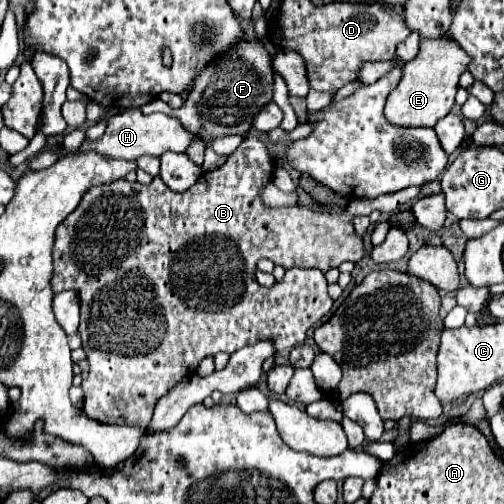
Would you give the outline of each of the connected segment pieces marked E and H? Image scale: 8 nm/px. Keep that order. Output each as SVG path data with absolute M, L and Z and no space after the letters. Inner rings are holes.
M444 36L436 40L422 38L418 56L402 66L402 80L388 96L384 110L386 120L398 128L432 128L440 118L444 118L452 110L454 96L458 90L458 78L462 72L466 72L468 62L470 56L452 40Z
M140 108L134 110L126 110L122 114L114 114L108 118L108 126L106 132L100 140L96 142L84 142L80 152L88 152L88 150L96 150L104 156L112 156L112 158L124 158L124 160L136 160L142 154L150 154L150 156L162 156L164 152L186 152L188 144L198 140L198 136L190 134L184 126L180 126L176 122L176 118L170 118L166 114L150 114L144 116L140 112Z

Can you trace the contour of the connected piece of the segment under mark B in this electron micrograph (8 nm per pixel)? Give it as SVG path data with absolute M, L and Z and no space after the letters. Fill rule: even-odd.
M248 136L240 148L230 154L228 162L212 172L204 172L198 182L194 186L190 186L190 190L186 192L172 192L160 176L156 176L150 184L140 184L140 182L128 182L128 180L116 180L104 186L96 186L92 190L88 190L82 198L82 202L78 204L78 208L56 228L56 242L54 242L54 250L52 250L52 258L54 258L54 272L52 272L52 290L78 290L80 294L80 338L82 338L82 348L86 350L86 358L90 362L90 370L88 370L88 378L86 382L82 382L82 390L84 390L84 406L82 410L86 412L86 416L90 416L92 420L98 422L108 422L108 424L130 424L130 426L140 426L146 428L152 420L152 412L156 402L170 390L174 388L182 378L190 376L196 372L198 364L202 358L206 356L214 356L218 352L236 352L248 344L256 344L264 338L272 338L276 344L276 350L282 352L286 348L294 348L298 344L304 342L308 328L312 328L320 318L324 318L330 308L332 308L332 298L326 292L326 278L322 272L328 272L330 268L338 268L342 262L350 260L350 262L360 262L364 258L364 242L360 236L356 236L352 220L356 216L366 216L374 210L380 212L394 212L398 206L402 206L404 202L410 202L414 198L418 198L420 188L412 186L412 188L404 188L400 192L394 194L384 194L378 196L374 200L368 198L354 198L348 202L348 206L344 208L344 212L322 212L322 210L310 210L306 206L284 206L284 208L268 208L262 204L260 200L260 186L266 184L270 180L274 172L274 162L272 156L268 152L268 148L254 136ZM260 258L270 258L274 264L280 264L282 268L292 268L288 270L286 278L276 282L270 288L262 288L256 282L256 264Z

